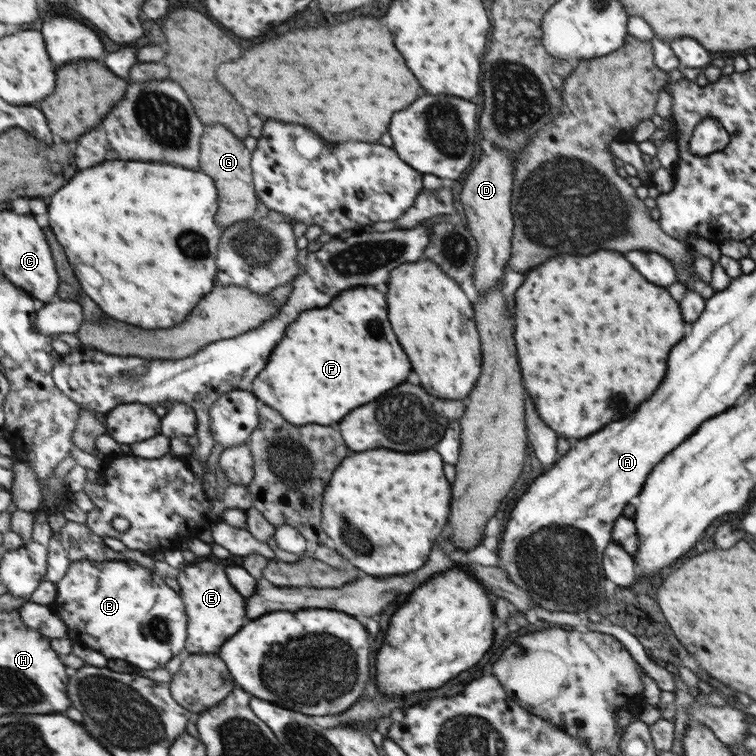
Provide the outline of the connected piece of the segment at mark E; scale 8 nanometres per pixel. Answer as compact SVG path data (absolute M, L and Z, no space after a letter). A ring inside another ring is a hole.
M212 557L196 566L190 565L180 570L177 581L188 613L187 654L217 654L231 636L251 622L245 612L245 598L233 588L229 580L228 567L222 566Z

